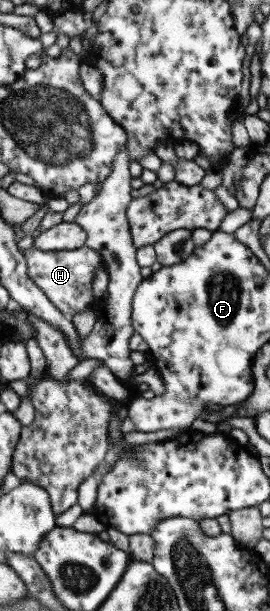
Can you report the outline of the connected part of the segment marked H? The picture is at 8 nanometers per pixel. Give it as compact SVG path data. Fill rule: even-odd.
M85 245L71 251L43 251L31 246L23 250L22 255L30 281L61 314L73 316L94 304L91 290L93 270L105 267L97 251Z

